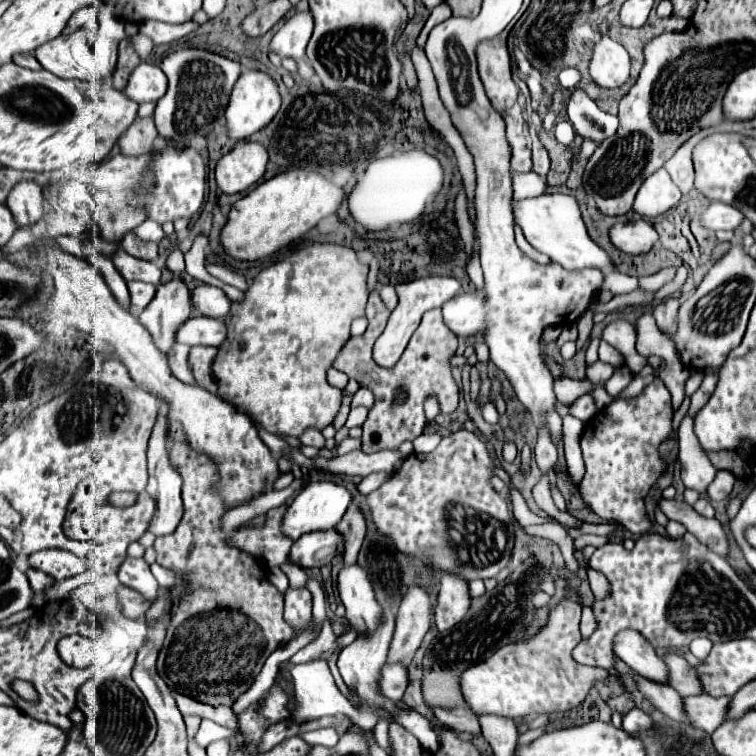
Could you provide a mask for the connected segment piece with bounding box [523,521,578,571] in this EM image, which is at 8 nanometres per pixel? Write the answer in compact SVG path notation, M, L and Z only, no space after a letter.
M550 521L550 523L544 523L544 525L524 527L523 530L530 535L538 535L538 537L544 537L544 539L556 543L560 547L564 559L566 559L566 567L570 571L578 569L578 563L574 559L574 539L568 535L568 531L560 523Z

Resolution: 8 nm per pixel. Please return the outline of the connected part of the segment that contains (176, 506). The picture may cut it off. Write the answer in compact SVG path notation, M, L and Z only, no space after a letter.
M160 403L160 417L156 421L156 427L152 431L152 437L150 437L150 445L148 445L148 473L150 473L150 481L148 481L148 493L156 499L156 513L148 525L148 531L154 533L154 535L168 535L172 533L180 519L182 519L182 499L180 499L180 487L182 487L182 479L180 475L174 471L174 467L170 465L170 459L168 459L168 451L170 451L170 445L168 445L168 427L166 427L166 411L168 407L164 403Z

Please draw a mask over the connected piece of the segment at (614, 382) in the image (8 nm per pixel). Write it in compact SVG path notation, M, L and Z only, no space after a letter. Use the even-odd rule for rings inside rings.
M616 367L616 371L614 371L614 375L610 377L610 381L604 385L606 387L606 391L610 393L610 395L618 395L628 383L632 381L632 373L630 373L630 369L618 369Z

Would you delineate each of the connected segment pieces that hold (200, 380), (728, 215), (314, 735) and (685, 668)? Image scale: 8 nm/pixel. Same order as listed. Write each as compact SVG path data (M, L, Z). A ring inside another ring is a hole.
M192 347L188 357L196 383L210 393L216 393L216 381L212 377L212 361L216 353L218 353L216 347Z
M710 203L706 213L702 215L702 225L712 231L720 229L736 229L744 221L744 215L726 203Z
M324 727L324 729L316 729L316 731L304 733L304 739L306 739L306 741L310 741L312 745L324 745L324 747L334 745L334 743L330 743L330 741L332 741L330 737L338 737L336 729L332 729L332 727Z
M670 653L664 661L670 667L670 685L682 693L682 697L704 693L704 689L700 689L700 677L696 677L696 667L692 667L682 655Z

